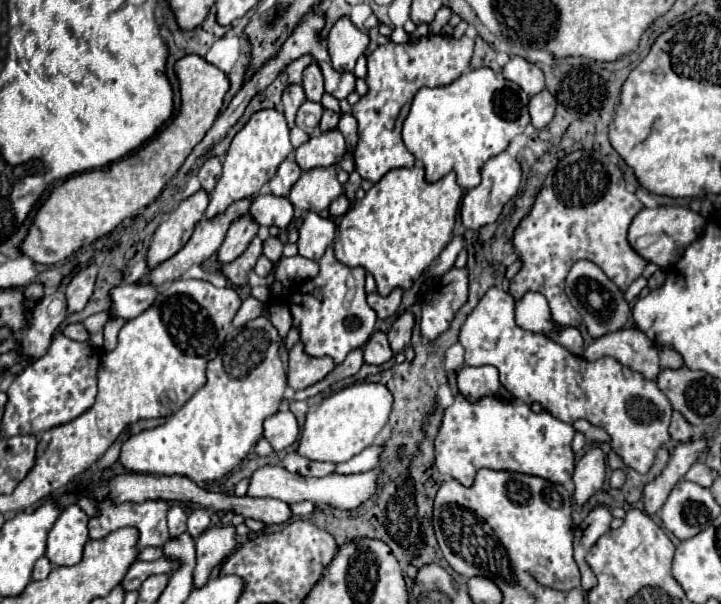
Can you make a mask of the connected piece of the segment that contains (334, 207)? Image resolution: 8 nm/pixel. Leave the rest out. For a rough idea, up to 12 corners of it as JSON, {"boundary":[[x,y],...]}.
{"boundary":[[345,195],[329,205],[331,217],[341,217],[349,209]]}

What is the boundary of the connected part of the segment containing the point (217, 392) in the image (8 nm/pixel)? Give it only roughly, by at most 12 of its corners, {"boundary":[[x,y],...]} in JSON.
{"boundary":[[231,327],[207,383],[129,437],[133,473],[229,475],[279,411],[283,339]]}

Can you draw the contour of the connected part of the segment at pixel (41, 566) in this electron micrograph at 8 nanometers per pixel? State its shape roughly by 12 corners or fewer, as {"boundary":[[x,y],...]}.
{"boundary":[[47,557],[37,559],[33,579],[45,579],[53,565]]}

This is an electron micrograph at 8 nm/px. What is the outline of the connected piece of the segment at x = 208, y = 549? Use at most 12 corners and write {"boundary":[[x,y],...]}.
{"boundary":[[231,523],[209,527],[197,539],[195,587],[235,549]]}

